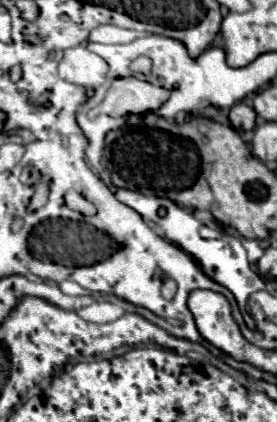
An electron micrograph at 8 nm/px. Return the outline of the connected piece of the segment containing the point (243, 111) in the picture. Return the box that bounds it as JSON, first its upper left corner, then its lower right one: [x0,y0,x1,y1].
[230,103,256,131]

